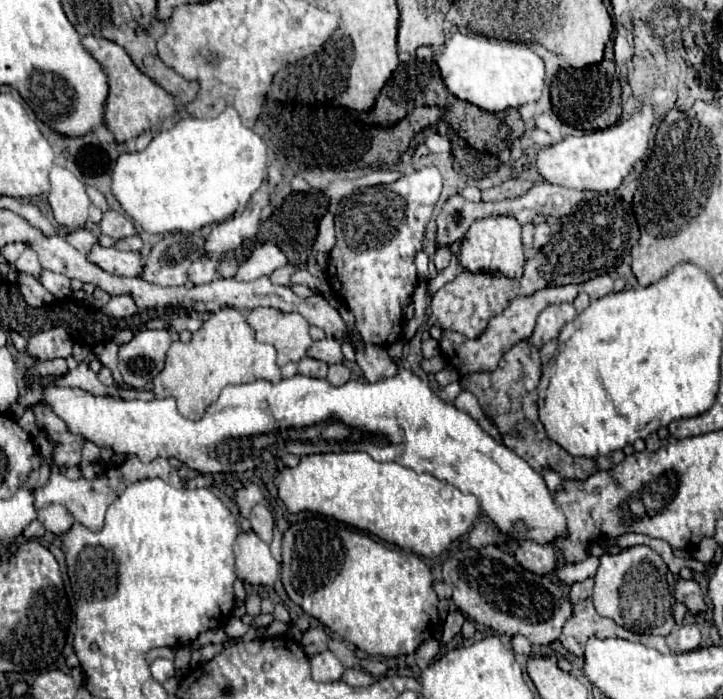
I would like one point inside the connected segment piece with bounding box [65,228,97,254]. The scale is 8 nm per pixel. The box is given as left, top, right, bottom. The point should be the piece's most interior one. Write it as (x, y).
(81, 239)

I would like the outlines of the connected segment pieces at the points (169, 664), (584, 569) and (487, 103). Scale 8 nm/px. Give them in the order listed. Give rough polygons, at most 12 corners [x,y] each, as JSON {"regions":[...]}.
{"regions":[[[167,658],[151,664],[151,674],[157,682],[175,676],[175,664]],[[589,556],[579,564],[557,568],[565,584],[593,578],[599,558]],[[455,32],[437,66],[487,112],[537,102],[543,60],[527,44]]]}

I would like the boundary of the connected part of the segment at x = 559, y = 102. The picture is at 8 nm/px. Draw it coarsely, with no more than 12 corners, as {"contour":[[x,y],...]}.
{"contour":[[613,42],[599,64],[551,82],[559,120],[599,130],[621,116]]}

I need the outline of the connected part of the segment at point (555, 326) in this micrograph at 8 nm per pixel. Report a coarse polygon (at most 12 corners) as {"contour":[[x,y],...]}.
{"contour":[[569,302],[547,306],[529,338],[541,348],[577,316]]}

